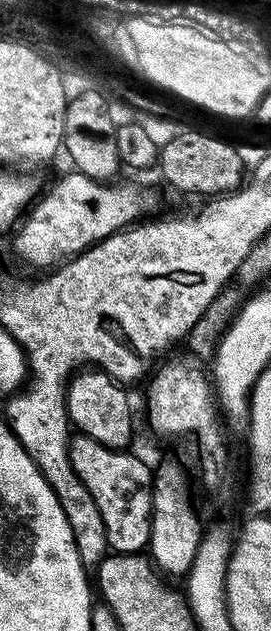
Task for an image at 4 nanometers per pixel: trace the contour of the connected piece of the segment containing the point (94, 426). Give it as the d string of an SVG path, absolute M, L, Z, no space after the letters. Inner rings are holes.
M98 368L76 373L67 388L67 415L72 425L110 450L128 449L133 438L133 414L126 390L111 375Z

